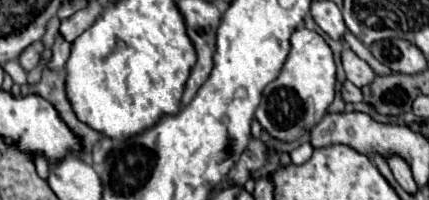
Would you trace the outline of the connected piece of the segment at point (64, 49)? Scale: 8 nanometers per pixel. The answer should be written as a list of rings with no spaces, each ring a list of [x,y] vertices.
[[[57,34],[55,44],[53,44],[53,58],[49,62],[49,68],[51,70],[61,70],[65,66],[65,62],[67,62],[69,54],[71,54],[71,44],[61,34]]]

